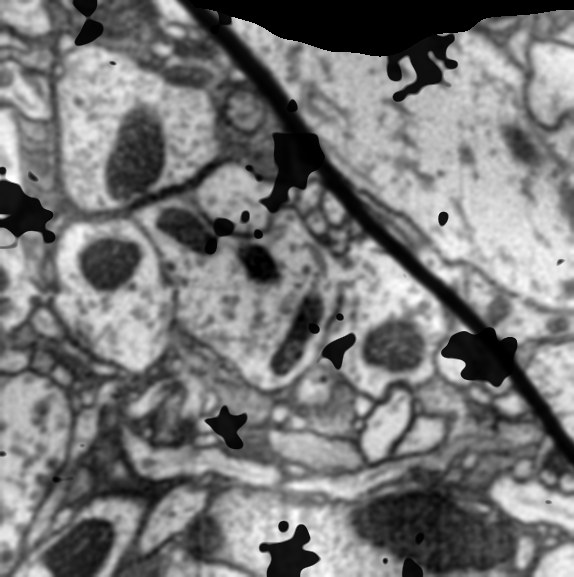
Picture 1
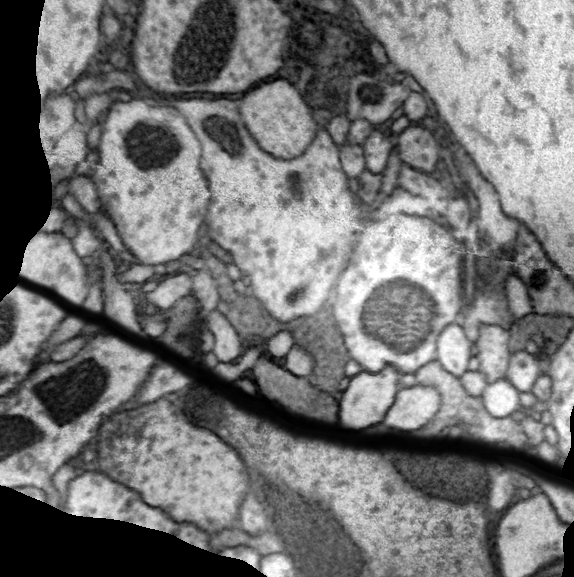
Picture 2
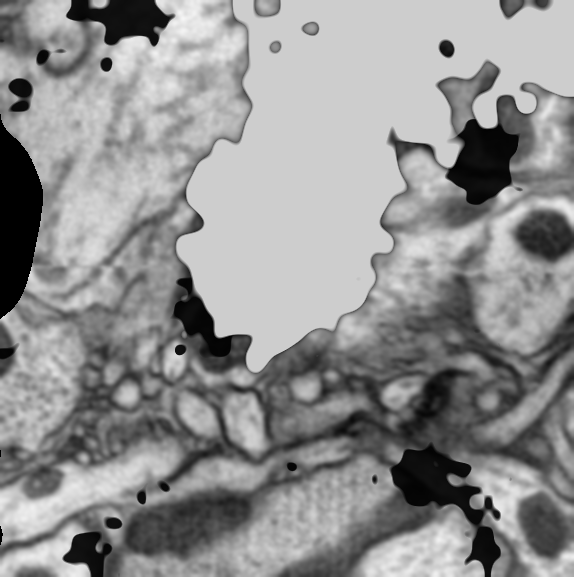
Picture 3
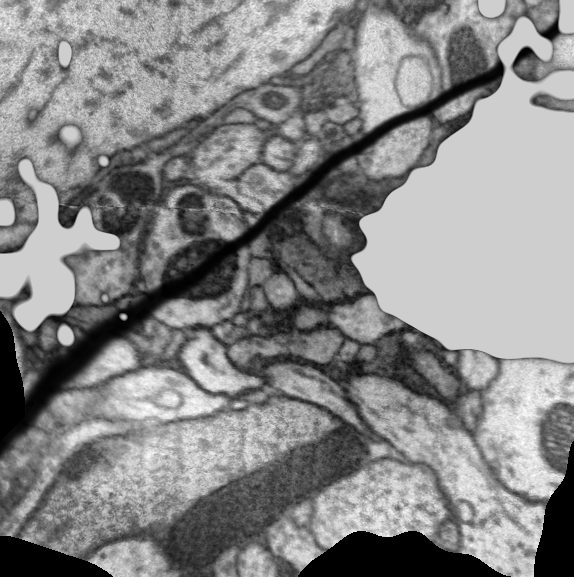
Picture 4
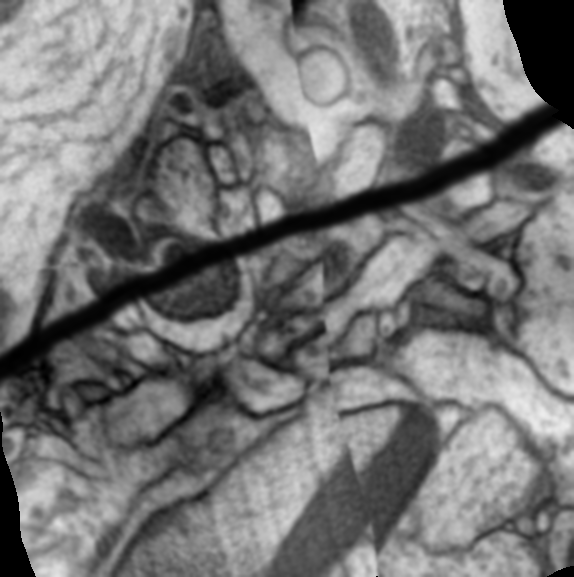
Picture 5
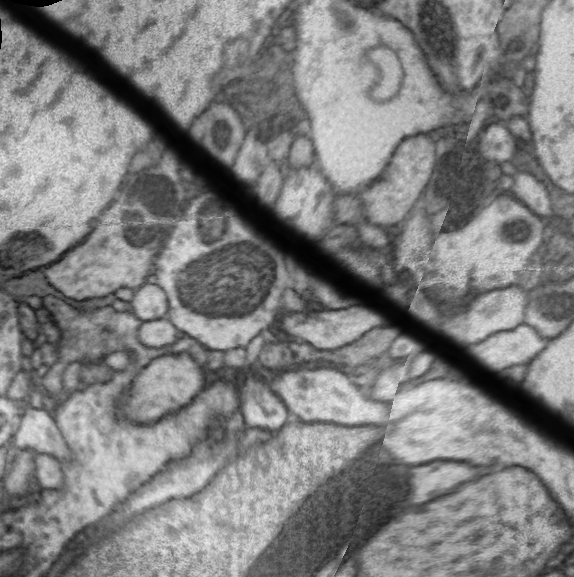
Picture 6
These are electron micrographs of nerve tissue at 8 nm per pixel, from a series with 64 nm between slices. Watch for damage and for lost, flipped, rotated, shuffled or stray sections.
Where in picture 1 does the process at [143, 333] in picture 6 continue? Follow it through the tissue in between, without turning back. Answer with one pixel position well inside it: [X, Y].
[427, 433]

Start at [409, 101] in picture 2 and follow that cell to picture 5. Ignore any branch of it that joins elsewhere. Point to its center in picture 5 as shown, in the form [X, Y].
[170, 129]

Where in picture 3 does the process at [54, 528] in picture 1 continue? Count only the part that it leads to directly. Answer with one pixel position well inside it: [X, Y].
[563, 487]

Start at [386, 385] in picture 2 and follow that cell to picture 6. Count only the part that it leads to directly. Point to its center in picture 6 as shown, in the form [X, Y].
[257, 404]

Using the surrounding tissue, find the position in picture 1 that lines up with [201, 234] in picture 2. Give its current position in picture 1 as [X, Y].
[176, 331]

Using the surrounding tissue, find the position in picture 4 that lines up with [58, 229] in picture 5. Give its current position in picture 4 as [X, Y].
[88, 176]

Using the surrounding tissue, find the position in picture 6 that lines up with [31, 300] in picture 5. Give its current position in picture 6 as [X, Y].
[64, 241]

